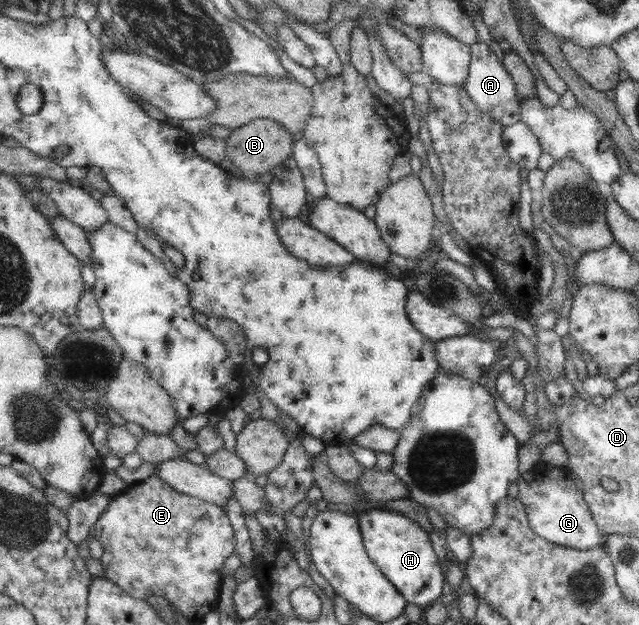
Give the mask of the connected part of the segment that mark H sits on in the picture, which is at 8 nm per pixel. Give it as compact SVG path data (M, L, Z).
M385 507L365 509L358 519L369 557L400 591L407 603L422 608L440 601L444 589L444 573L439 567L439 557L430 533L410 517Z

